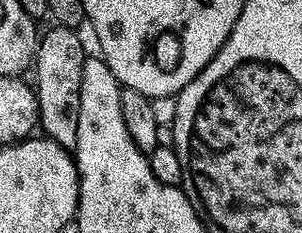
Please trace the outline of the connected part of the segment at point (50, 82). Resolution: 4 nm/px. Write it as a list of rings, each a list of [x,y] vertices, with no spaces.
[[[56,24],[47,34],[37,41],[33,62],[33,88],[39,101],[39,125],[51,141],[55,141],[68,151],[74,150],[77,143],[77,115],[81,99],[81,67],[85,50],[79,42],[74,28]]]

